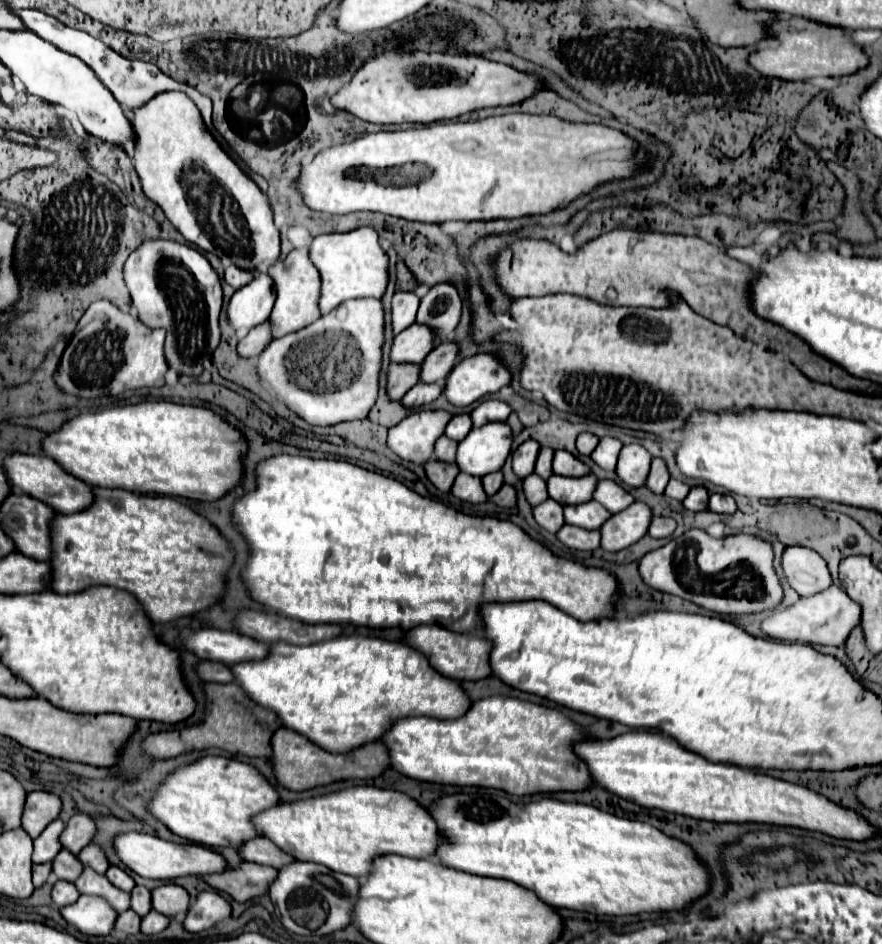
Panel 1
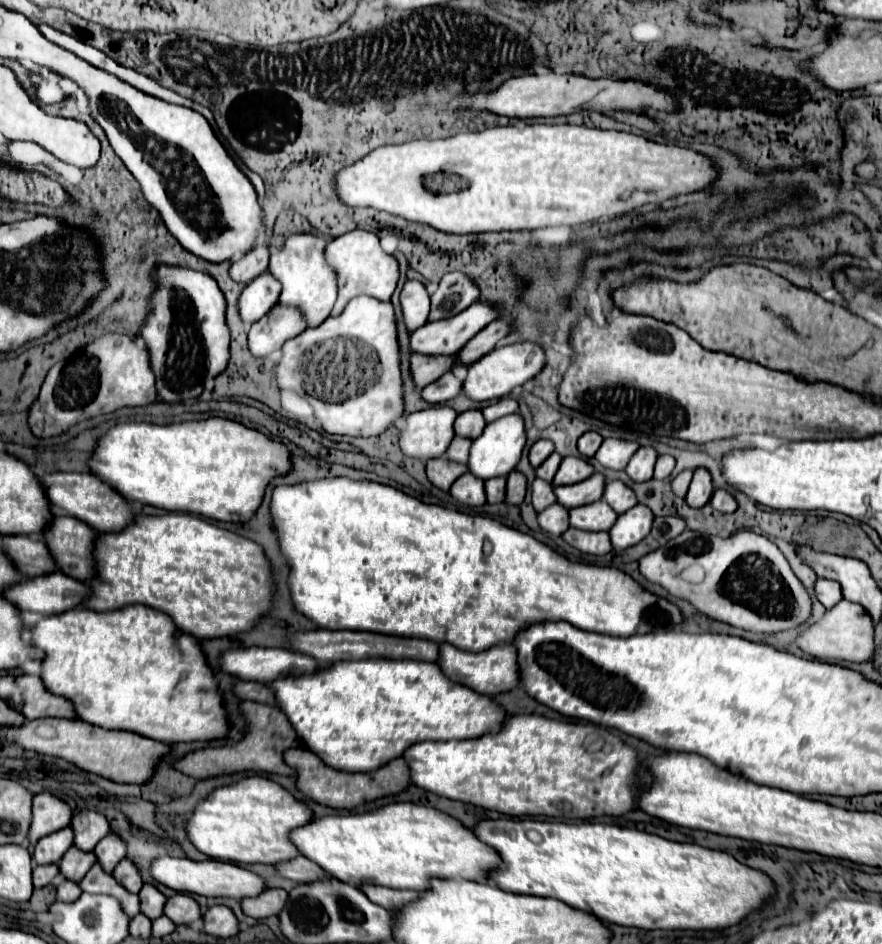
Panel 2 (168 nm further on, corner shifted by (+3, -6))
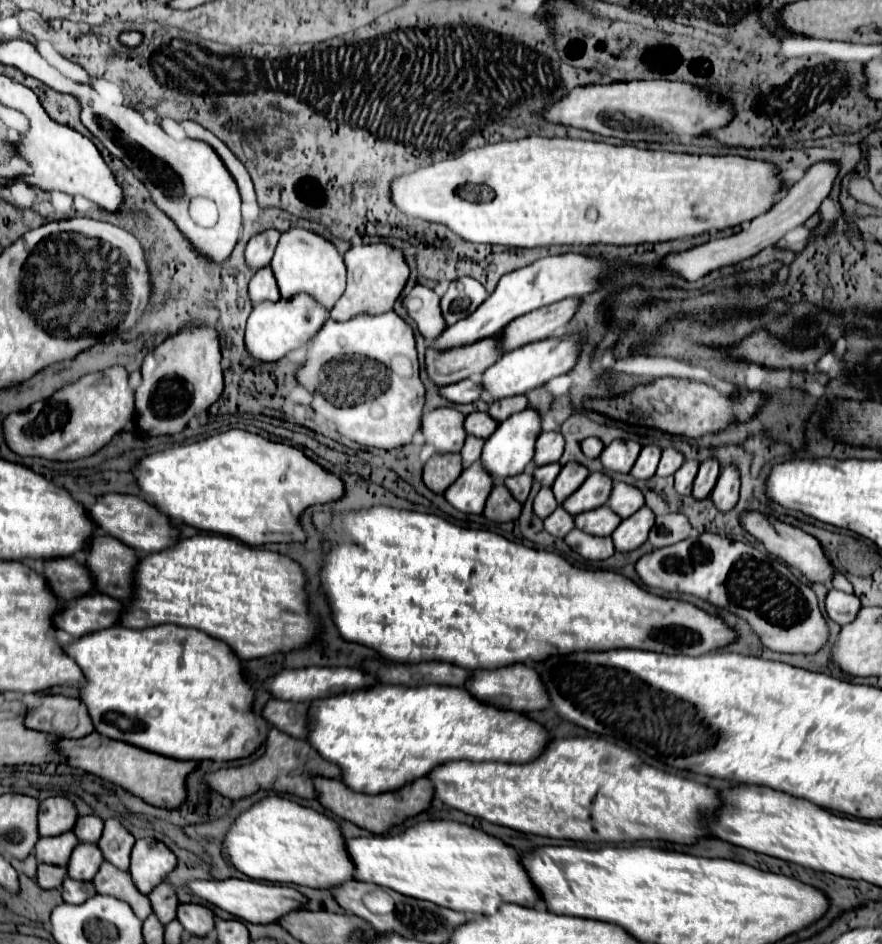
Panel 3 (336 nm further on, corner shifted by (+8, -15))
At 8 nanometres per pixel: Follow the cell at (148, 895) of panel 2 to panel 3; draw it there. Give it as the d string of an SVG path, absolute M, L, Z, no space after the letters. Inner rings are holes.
M161 883L159 887L155 887L149 893L149 899L153 903L153 913L159 917L159 921L163 925L167 925L169 921L173 921L177 917L177 907L179 907L179 899L175 893L175 887L169 883Z

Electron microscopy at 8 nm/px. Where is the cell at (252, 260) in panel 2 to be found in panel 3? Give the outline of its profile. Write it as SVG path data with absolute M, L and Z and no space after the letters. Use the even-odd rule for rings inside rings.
M265 229L257 235L253 235L247 243L247 249L245 249L245 259L247 259L247 265L257 271L261 267L267 267L271 257L273 257L273 251L277 247L277 241L279 241L279 231L277 229Z

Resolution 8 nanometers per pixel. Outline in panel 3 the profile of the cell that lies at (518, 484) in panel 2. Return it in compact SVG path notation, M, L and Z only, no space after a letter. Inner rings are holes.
M521 473L521 475L515 475L515 477L507 477L505 485L509 487L509 491L513 493L515 499L525 503L525 499L531 491L531 485L533 485L533 475L531 473Z

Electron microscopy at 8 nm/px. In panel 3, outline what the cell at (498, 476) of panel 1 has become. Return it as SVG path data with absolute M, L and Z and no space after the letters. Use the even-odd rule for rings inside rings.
M497 483L487 499L483 515L495 523L507 523L519 519L521 509L523 505L507 491L507 487L503 483Z

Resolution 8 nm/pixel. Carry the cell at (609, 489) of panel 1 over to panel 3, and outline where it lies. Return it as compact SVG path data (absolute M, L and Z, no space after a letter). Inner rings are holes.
M615 483L613 485L613 493L607 501L607 505L623 519L627 519L629 515L633 515L635 511L639 511L645 505L643 493L627 483Z

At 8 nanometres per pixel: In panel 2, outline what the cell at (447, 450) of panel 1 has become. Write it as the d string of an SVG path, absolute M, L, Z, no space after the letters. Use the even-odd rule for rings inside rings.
M456 436L452 442L450 442L450 446L448 446L448 450L446 450L446 458L448 460L452 460L452 462L460 462L460 464L466 464L466 460L468 460L468 450L470 450L470 438L460 438L460 436Z

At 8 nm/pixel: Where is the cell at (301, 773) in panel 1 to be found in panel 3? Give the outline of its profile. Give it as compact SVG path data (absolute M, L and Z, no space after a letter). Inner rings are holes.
M317 777L315 787L319 791L319 801L323 803L323 807L331 809L337 817L347 819L375 835L387 833L393 825L401 825L407 817L415 817L415 815L427 811L431 807L433 793L435 793L435 791L431 791L431 783L427 783L427 779L417 779L413 785L409 785L405 789L399 789L393 793L381 793L381 795L355 793L339 779L325 779L325 777Z

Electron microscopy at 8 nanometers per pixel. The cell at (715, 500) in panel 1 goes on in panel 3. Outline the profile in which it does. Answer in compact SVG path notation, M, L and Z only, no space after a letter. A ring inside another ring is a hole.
M727 463L721 469L721 475L717 479L717 485L711 491L711 499L719 511L729 511L735 507L739 499L739 469L735 463Z

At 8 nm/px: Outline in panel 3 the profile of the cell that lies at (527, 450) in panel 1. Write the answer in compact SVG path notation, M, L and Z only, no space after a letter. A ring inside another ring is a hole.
M551 431L551 433L541 433L535 445L535 465L545 465L545 463L555 463L561 459L565 451L565 439L561 431Z

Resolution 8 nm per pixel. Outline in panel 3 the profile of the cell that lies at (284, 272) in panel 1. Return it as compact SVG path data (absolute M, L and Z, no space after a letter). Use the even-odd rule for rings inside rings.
M303 227L289 229L281 235L279 245L275 249L275 257L271 259L271 269L275 273L283 299L289 299L291 295L305 291L311 297L315 297L321 305L335 305L335 301L341 297L345 289L347 271L345 271L343 255L337 251L337 247L331 241ZM323 269L327 269L329 273L327 277Z

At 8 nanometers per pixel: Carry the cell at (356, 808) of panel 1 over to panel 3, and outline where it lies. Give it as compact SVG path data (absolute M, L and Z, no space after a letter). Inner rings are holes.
M425 821L401 835L373 835L347 839L347 851L355 863L357 881L389 887L397 893L431 901L441 907L489 915L499 903L535 907L535 889L527 871L519 867L519 851L481 829L457 821Z

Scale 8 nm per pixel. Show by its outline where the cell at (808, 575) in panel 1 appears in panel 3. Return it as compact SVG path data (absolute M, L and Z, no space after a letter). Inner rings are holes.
M831 589L825 599L825 607L833 621L837 621L839 625L847 625L857 617L857 613L861 609L861 601L857 595Z

